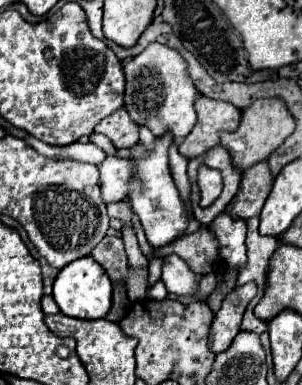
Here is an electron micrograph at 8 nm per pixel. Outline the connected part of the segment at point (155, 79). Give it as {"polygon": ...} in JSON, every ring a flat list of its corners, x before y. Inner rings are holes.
{"polygon":[[149,44,137,58,131,58,123,66,125,70,125,108,133,122,145,124,155,136,169,130,175,138,185,138,195,126,195,108,193,102,197,100,197,90,189,80,185,58,163,44]]}

